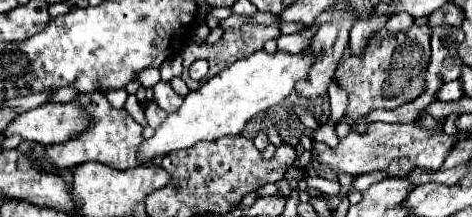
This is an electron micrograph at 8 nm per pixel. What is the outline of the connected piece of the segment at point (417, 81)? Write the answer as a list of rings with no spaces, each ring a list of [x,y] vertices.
[[[413,24],[401,34],[387,34],[383,28],[367,40],[361,56],[345,56],[337,66],[335,80],[349,94],[347,116],[357,120],[373,108],[393,110],[421,96],[421,92],[425,92],[425,72],[431,58],[429,36],[429,26]]]

